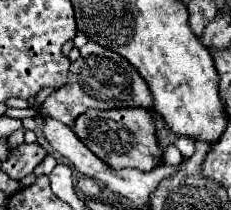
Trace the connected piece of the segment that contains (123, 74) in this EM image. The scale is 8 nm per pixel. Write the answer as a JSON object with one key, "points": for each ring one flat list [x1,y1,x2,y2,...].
{"points":[[89,42,81,48,79,60,71,64,71,74,67,86,63,90,55,90,49,94,41,106,41,116,49,116,53,120,59,120,63,124,73,126,73,120,83,114,83,110,89,108,99,108,99,110,109,110,109,108,151,108,151,92,145,80,141,80,139,72,117,52,111,52,95,42]]}

